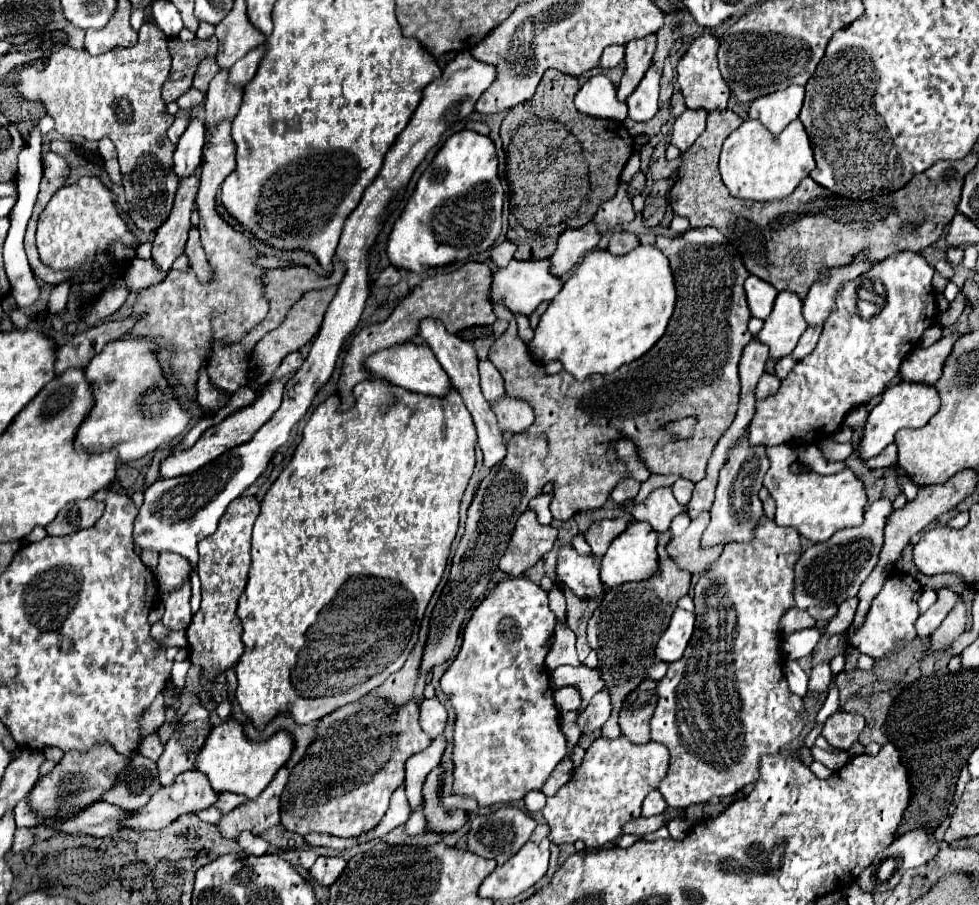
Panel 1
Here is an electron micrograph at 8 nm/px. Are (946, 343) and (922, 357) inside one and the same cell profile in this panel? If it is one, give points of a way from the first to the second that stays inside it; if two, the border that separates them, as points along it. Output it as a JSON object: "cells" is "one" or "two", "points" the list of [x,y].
{"cells":"one","points":[[934,351]]}

